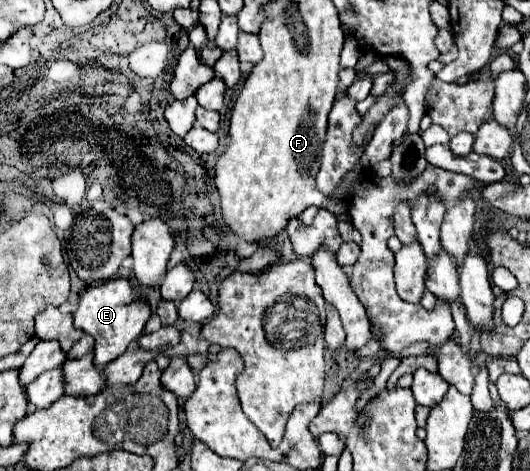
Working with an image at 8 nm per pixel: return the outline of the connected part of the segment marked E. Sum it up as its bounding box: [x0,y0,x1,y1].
[74,279,150,367]

